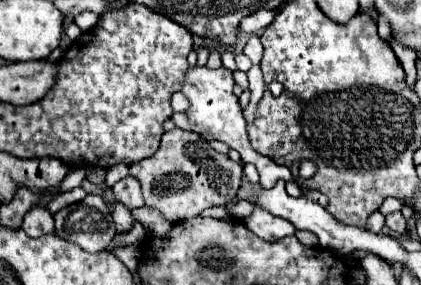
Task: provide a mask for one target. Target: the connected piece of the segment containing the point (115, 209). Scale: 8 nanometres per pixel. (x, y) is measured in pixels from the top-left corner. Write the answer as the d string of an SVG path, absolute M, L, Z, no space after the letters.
M110 187L104 189L104 199L108 199L108 203L112 207L112 217L114 217L118 233L126 233L132 227L132 221L134 221L130 211L128 211L128 207L124 207L124 203L120 203L116 199L116 195L114 195L114 191Z

